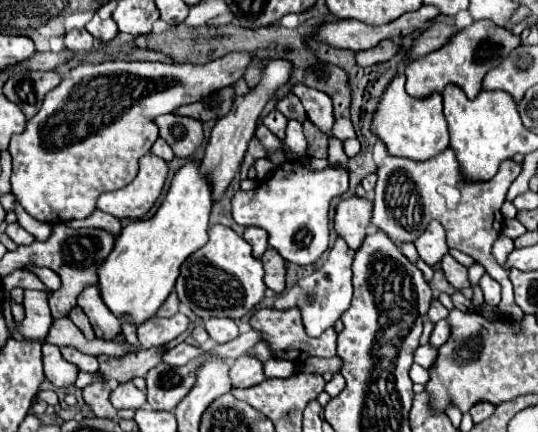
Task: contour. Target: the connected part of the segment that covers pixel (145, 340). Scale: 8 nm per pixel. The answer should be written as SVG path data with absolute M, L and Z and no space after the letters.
M176 313L174 317L150 317L146 319L136 335L142 347L156 347L156 345L166 345L172 339L176 339L180 333L184 333L188 329L188 317L184 313Z

